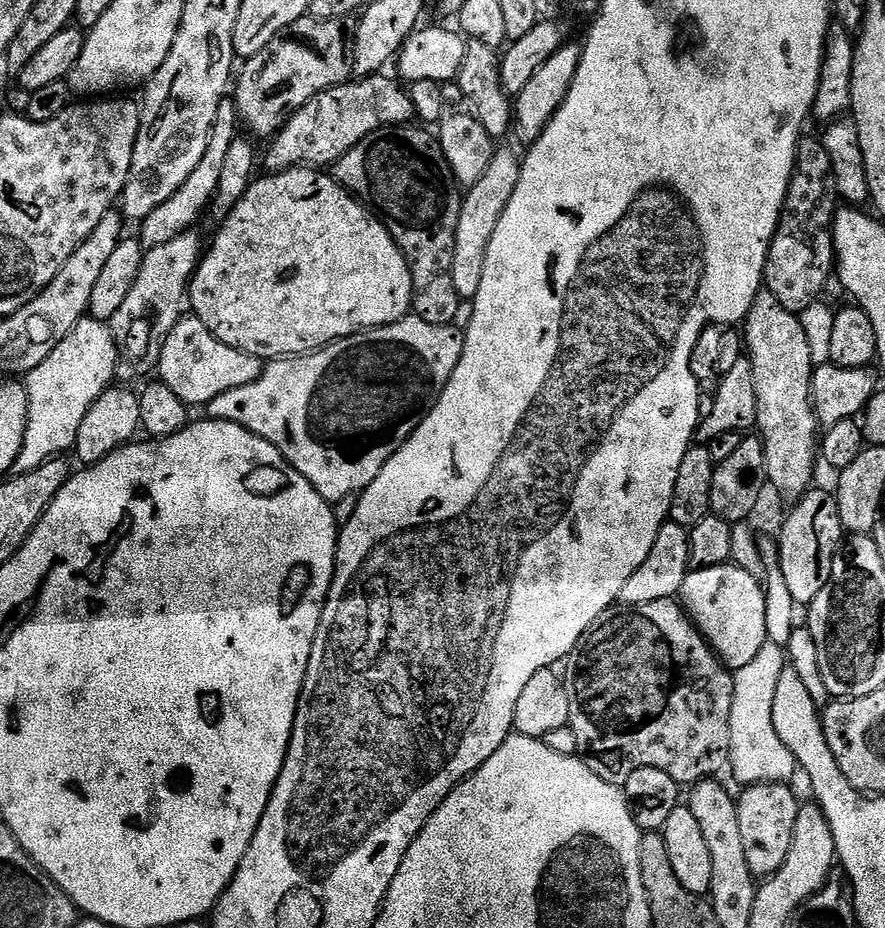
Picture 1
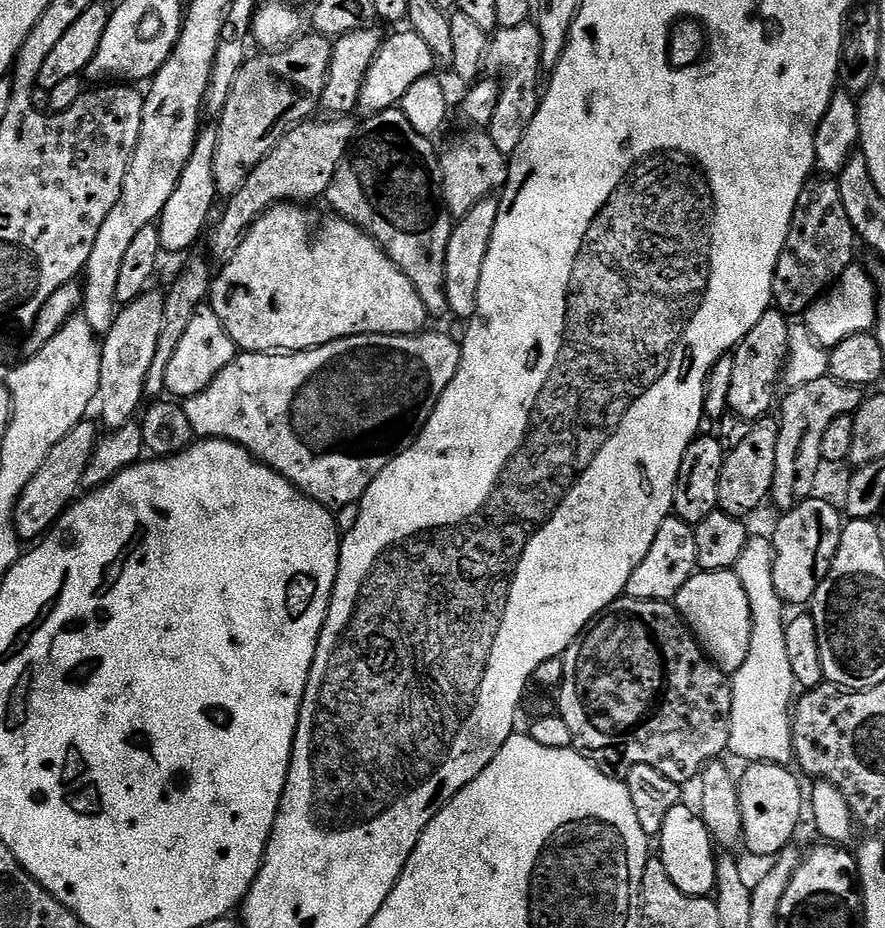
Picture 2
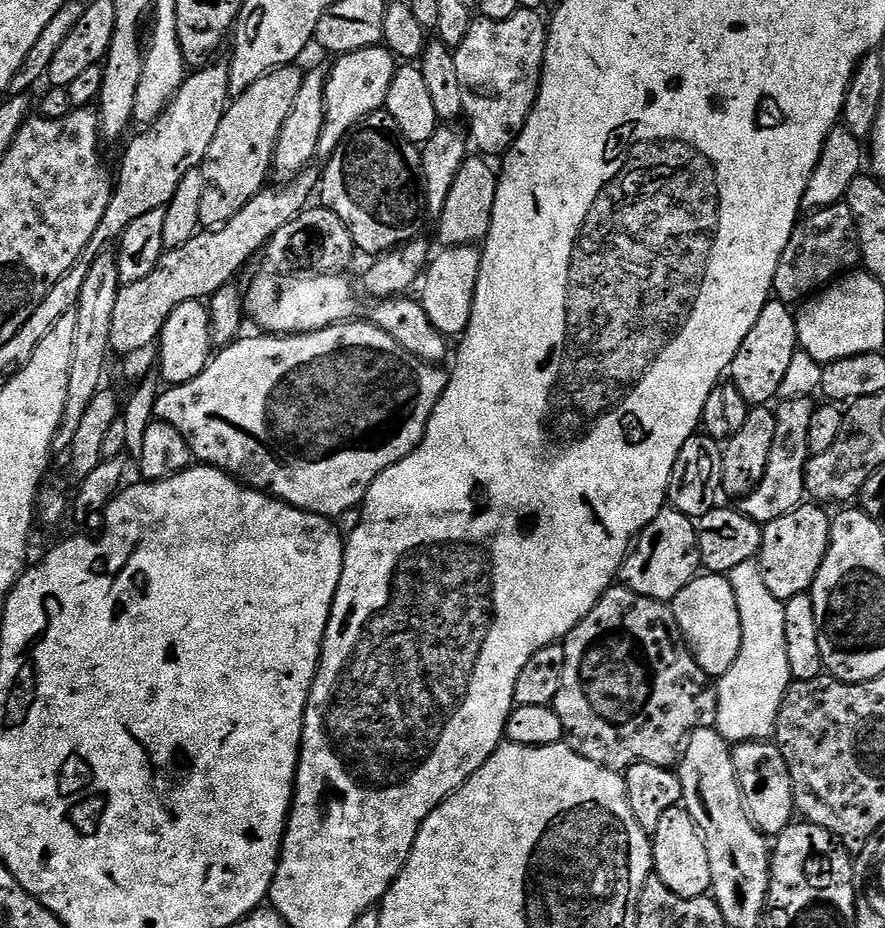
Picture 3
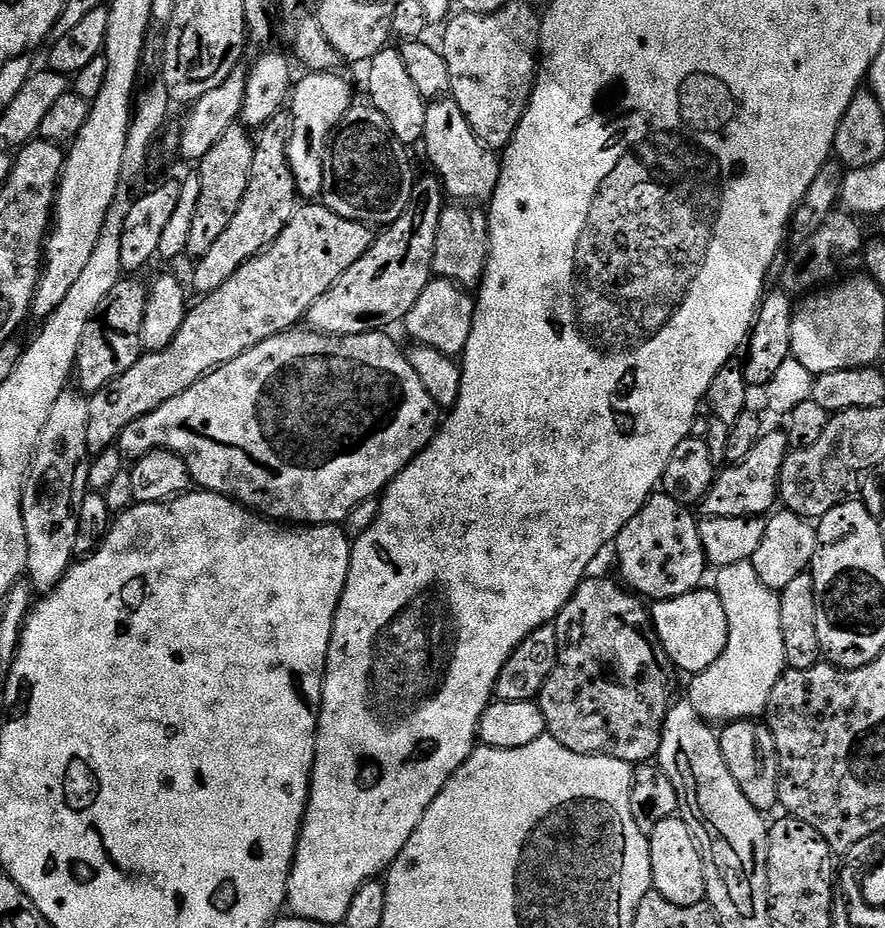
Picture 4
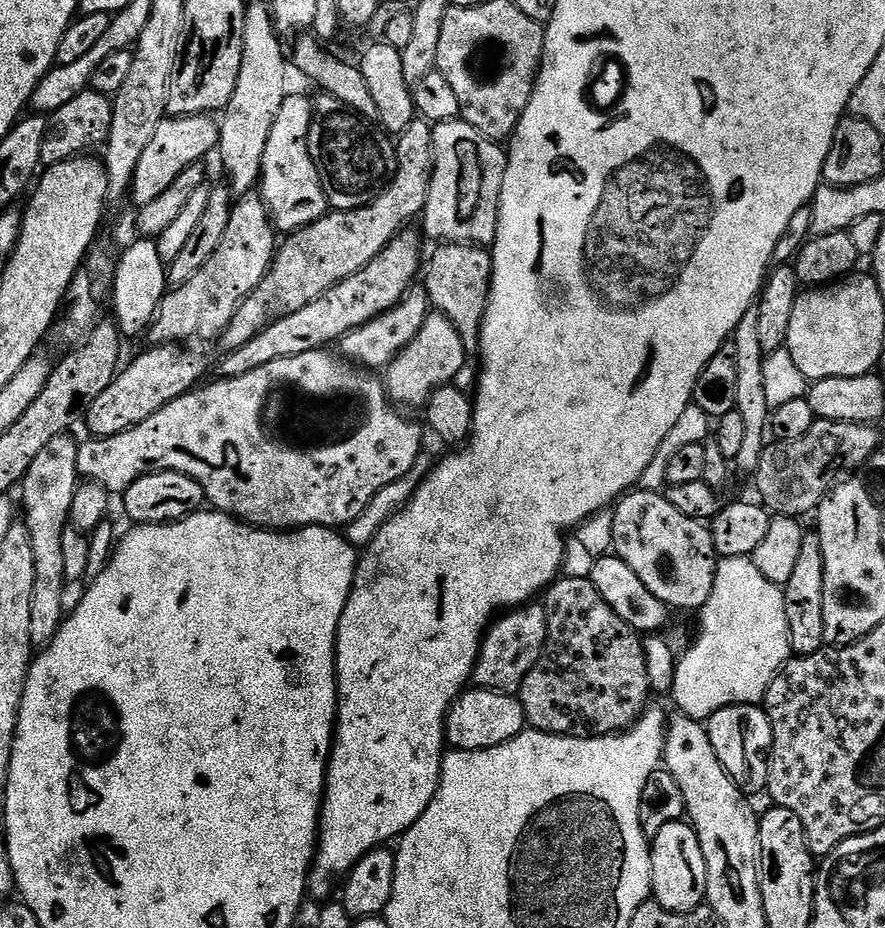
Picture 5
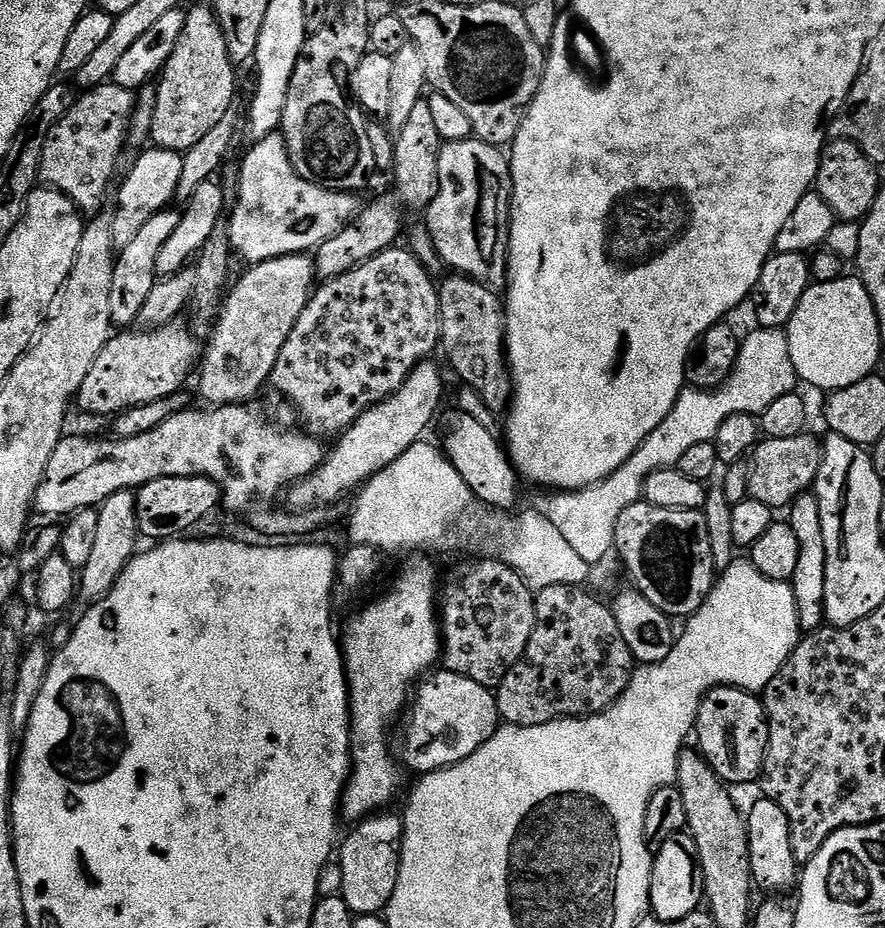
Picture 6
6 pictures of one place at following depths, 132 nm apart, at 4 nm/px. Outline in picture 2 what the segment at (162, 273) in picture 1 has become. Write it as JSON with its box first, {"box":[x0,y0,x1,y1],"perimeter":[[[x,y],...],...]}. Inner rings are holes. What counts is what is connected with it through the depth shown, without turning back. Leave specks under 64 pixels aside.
{"box":[97,290,164,430],"perimeter":[[[149,290],[134,302],[125,305],[116,315],[108,333],[101,343],[102,364],[99,367],[99,390],[97,405],[105,429],[115,430],[131,423],[133,416],[141,409],[141,400],[145,399],[145,380],[154,361],[162,317],[164,315],[164,297],[160,291]]]}

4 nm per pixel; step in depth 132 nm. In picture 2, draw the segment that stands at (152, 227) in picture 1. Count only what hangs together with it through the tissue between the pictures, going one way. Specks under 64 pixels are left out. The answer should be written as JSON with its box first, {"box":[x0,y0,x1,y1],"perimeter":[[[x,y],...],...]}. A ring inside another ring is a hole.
{"box":[158,127,218,253],"perimeter":[[[201,127],[196,138],[196,145],[190,154],[190,162],[182,170],[182,178],[178,178],[178,186],[174,194],[170,194],[170,202],[162,210],[158,227],[160,229],[160,246],[165,253],[184,252],[196,244],[196,239],[205,232],[213,219],[212,207],[218,201],[216,183],[214,182],[214,154],[218,150],[218,134],[216,128]]]}

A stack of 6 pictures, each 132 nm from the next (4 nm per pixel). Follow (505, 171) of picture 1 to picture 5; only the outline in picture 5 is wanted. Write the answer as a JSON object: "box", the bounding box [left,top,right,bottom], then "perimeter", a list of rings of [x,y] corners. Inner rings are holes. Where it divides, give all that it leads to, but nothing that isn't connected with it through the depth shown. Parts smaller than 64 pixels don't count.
{"box":[382,311,470,409],"perimeter":[[[433,311],[422,324],[422,330],[414,334],[414,342],[403,348],[383,373],[382,379],[388,396],[397,406],[423,409],[434,390],[451,385],[452,380],[464,368],[464,359],[470,353],[462,346],[462,338],[454,328],[454,322],[442,313]]]}

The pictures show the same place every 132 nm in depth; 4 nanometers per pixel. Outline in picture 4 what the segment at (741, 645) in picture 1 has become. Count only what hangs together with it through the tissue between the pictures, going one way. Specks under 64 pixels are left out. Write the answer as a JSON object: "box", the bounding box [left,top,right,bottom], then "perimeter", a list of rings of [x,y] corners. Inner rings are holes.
{"box":[650,586,728,674],"perimeter":[[[701,586],[678,598],[657,600],[651,605],[650,615],[654,636],[663,655],[679,671],[681,668],[687,674],[695,674],[714,666],[714,662],[722,658],[728,645],[728,618],[722,598],[711,587]]]}

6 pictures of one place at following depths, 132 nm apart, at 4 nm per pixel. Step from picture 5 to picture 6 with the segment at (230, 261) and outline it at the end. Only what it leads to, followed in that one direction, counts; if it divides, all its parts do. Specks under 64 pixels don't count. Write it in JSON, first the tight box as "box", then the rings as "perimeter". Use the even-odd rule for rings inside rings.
{"box":[78,322,202,417],"perimeter":[[[173,322],[161,328],[147,330],[120,330],[113,334],[102,346],[102,354],[94,358],[86,382],[82,382],[78,393],[78,404],[84,412],[92,416],[115,417],[134,406],[146,402],[158,402],[170,394],[181,391],[188,375],[197,371],[202,360],[202,344],[184,325]]]}

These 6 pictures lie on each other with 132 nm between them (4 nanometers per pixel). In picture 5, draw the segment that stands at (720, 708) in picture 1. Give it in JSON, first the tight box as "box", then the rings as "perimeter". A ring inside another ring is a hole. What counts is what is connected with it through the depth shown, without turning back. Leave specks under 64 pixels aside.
{"box":[518,576,650,736],"perimeter":[[[564,576],[557,579],[556,583],[551,584],[543,593],[542,603],[544,612],[548,615],[548,641],[544,643],[544,653],[538,658],[538,662],[526,674],[518,693],[520,705],[524,707],[524,719],[537,732],[551,732],[553,736],[599,736],[601,734],[611,733],[613,730],[624,730],[636,723],[644,715],[649,707],[648,692],[650,685],[648,683],[648,671],[646,670],[646,654],[644,653],[644,641],[641,633],[622,622],[610,606],[606,606],[606,598],[594,590],[591,579],[583,580],[573,576]]]}

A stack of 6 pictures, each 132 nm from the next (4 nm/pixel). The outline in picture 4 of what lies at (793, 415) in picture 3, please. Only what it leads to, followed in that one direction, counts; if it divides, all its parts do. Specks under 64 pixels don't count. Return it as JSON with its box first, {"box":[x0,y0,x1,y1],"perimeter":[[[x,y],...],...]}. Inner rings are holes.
{"box":[703,431,790,518],"perimeter":[[[765,431],[754,446],[754,450],[750,450],[750,454],[746,454],[744,460],[739,461],[735,466],[728,466],[732,468],[725,467],[717,475],[710,490],[704,495],[703,515],[738,518],[739,516],[763,517],[765,514],[771,513],[778,504],[780,472],[784,468],[784,460],[788,457],[789,451],[790,436],[787,431]]]}

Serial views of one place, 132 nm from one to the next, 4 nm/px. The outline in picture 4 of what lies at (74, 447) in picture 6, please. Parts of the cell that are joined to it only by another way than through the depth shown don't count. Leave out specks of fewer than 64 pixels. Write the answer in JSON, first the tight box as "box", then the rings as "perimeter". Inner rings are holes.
{"box":[120,330,442,526],"perimeter":[[[315,330],[300,331],[283,332],[274,338],[266,338],[266,342],[258,342],[258,346],[246,350],[246,354],[203,376],[194,386],[190,386],[190,390],[170,398],[170,402],[162,402],[158,410],[146,414],[141,420],[130,422],[130,426],[126,426],[126,430],[120,432],[120,451],[129,461],[135,462],[155,448],[168,448],[186,462],[193,481],[203,491],[228,496],[237,504],[243,504],[245,508],[250,508],[273,522],[291,522],[296,526],[343,525],[354,506],[366,502],[366,498],[371,496],[379,497],[389,482],[436,437],[442,423],[442,409],[430,396],[430,390],[426,390],[418,370],[412,365],[406,352],[403,352],[390,337],[384,336],[388,334],[383,331],[363,332],[353,336],[326,336]]]}

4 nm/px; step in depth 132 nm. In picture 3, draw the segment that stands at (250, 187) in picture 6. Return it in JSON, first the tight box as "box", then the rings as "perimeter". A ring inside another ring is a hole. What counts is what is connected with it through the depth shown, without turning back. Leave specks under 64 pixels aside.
{"box":[317,46,398,158],"perimeter":[[[383,46],[347,52],[335,62],[337,64],[330,68],[328,81],[324,83],[324,125],[317,148],[317,153],[324,158],[332,155],[341,138],[359,120],[384,108],[384,99],[398,67],[397,57]]]}

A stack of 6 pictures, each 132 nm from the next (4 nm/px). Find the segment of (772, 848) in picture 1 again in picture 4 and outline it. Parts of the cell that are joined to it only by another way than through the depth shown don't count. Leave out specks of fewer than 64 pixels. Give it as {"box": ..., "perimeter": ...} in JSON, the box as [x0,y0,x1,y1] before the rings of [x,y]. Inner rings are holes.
{"box":[719,720,780,814],"perimeter":[[[737,720],[723,725],[719,729],[722,758],[726,758],[726,766],[730,766],[730,774],[738,782],[742,794],[746,794],[746,802],[754,806],[762,814],[778,804],[778,782],[780,781],[780,763],[778,750],[774,742],[774,734],[767,723],[751,720]]]}

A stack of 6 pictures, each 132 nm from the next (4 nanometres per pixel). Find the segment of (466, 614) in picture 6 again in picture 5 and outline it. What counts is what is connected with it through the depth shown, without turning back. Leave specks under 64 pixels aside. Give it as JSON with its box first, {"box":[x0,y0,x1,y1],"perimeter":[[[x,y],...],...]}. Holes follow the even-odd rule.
{"box":[472,602,548,693],"perimeter":[[[529,602],[497,615],[480,641],[480,653],[476,668],[472,671],[475,687],[486,692],[519,693],[526,674],[544,653],[544,643],[547,641],[548,615],[544,612],[543,603]]]}

